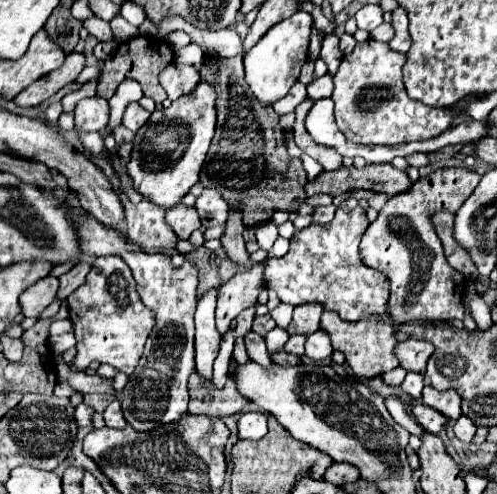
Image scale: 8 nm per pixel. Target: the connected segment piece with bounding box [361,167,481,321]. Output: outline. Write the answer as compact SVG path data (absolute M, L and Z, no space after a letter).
M445 167L421 177L407 191L389 197L379 211L379 217L369 225L363 235L363 261L387 273L391 281L389 313L395 321L421 321L421 319L465 319L463 293L465 275L447 263L443 243L435 233L431 215L445 209L457 213L463 201L479 185L481 175L471 169Z

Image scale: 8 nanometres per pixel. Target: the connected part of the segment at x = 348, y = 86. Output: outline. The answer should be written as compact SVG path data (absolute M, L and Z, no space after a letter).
M367 39L343 57L335 73L335 121L339 131L353 143L363 145L399 145L423 141L451 129L451 121L463 113L453 107L427 107L411 99L403 85L403 65L407 57L393 51L389 43Z

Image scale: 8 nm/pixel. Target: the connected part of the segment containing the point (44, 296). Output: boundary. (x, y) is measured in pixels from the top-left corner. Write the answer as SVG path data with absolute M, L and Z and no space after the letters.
M51 275L27 287L25 293L21 295L23 315L37 319L47 309L47 305L57 297L57 289L59 289L59 279Z

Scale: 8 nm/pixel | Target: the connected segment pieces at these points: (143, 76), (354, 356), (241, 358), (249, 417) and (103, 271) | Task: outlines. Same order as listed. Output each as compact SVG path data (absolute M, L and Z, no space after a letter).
M145 35L133 37L133 39L125 41L125 43L121 43L117 47L115 55L111 55L105 61L103 73L101 73L99 81L97 81L97 97L111 99L123 79L135 79L135 81L141 83L143 93L147 97L155 99L155 103L161 103L163 99L167 99L167 93L163 93L163 87L159 85L157 75L159 75L159 69L167 67L171 61L173 61L173 49L169 47L169 43L165 39L161 39L161 37L145 37Z
M325 311L321 317L321 327L325 331L329 331L333 349L339 349L345 353L345 359L347 359L351 371L355 373L355 377L369 379L369 377L377 377L377 375L383 375L391 369L399 367L399 361L393 355L393 347L395 347L397 339L393 335L381 335L381 321L363 319L357 323L347 323L347 321L339 319L337 315L333 315L331 311Z
M237 338L237 341L235 341L232 355L237 361L237 363L240 365L245 365L251 362L247 354L247 350L246 350L243 338Z
M243 413L237 421L239 439L261 439L267 433L267 413Z
M119 255L97 257L91 263L87 281L67 297L67 303L77 337L75 366L85 371L91 361L99 361L131 375L153 329L153 317L139 299L137 283L127 263Z

